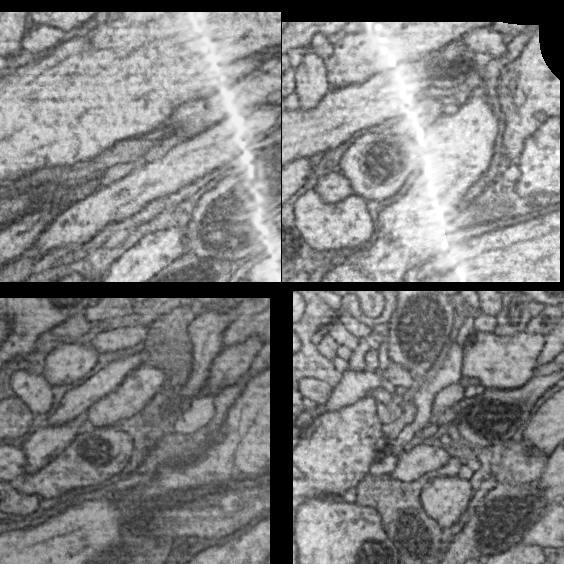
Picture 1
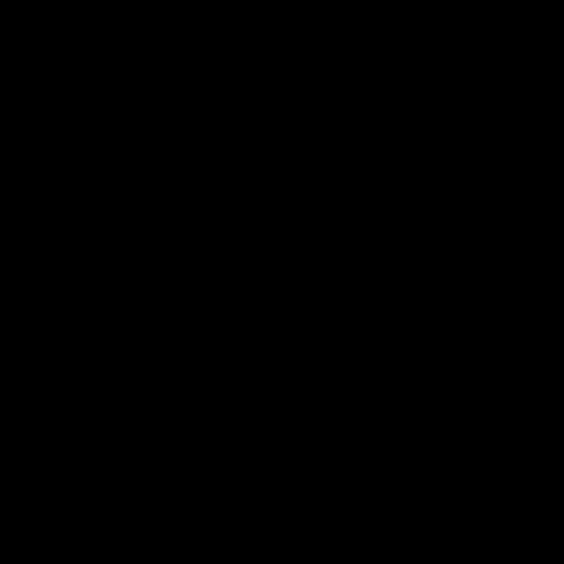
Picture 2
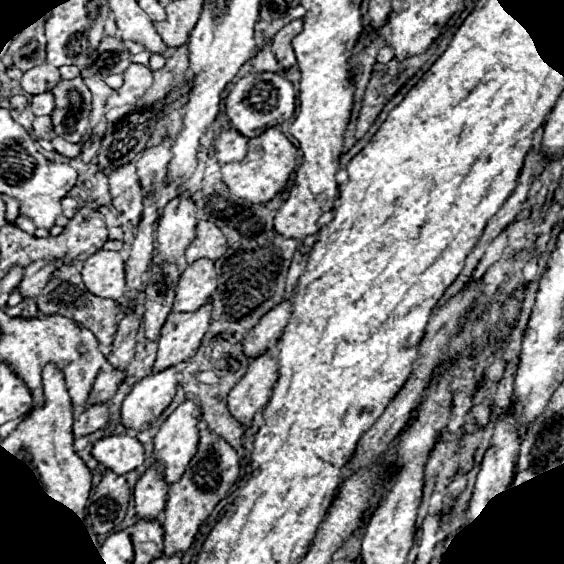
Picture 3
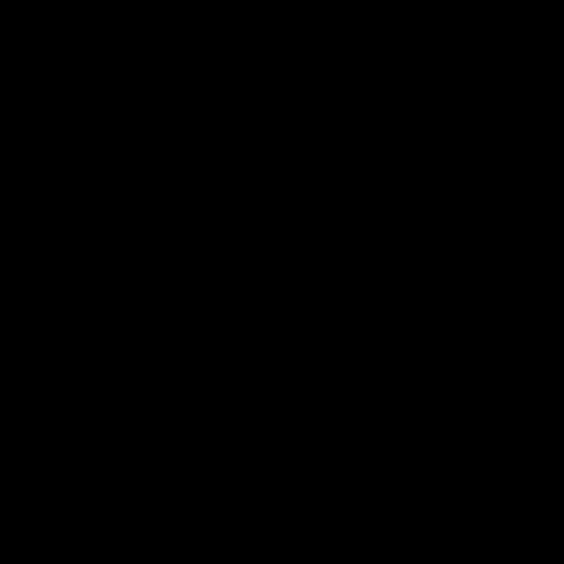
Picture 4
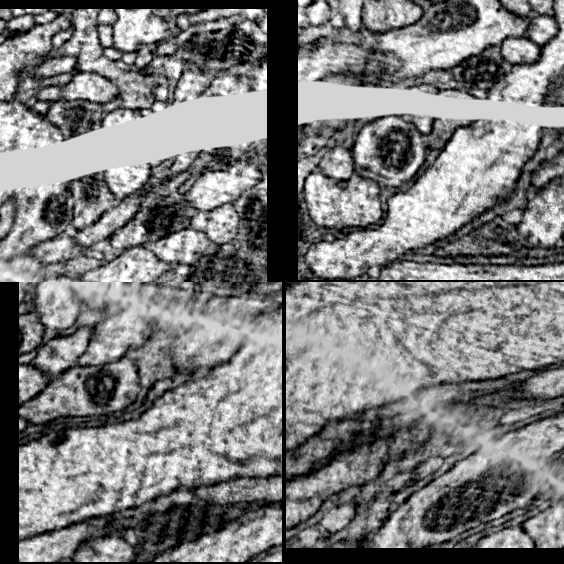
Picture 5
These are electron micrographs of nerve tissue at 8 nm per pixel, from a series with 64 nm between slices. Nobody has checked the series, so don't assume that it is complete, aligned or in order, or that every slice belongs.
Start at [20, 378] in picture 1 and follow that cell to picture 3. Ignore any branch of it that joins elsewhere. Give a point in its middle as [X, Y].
[123, 454]

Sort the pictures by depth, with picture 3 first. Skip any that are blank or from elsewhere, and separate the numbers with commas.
3, 5, 1

